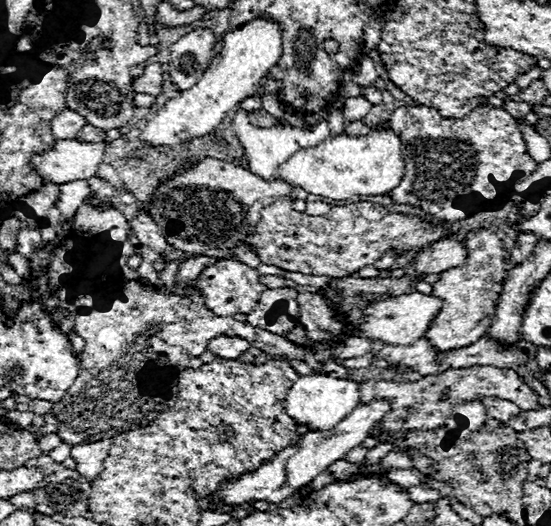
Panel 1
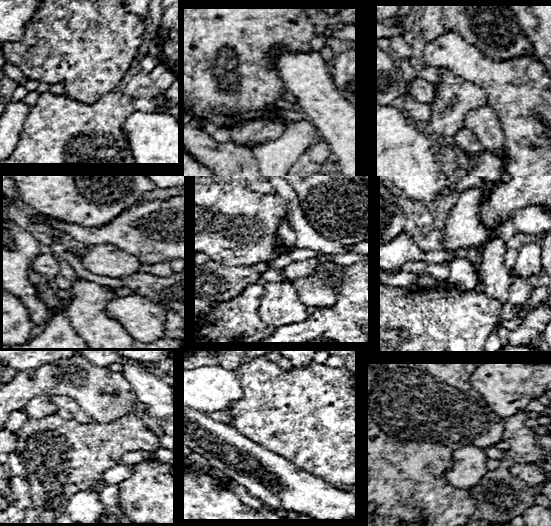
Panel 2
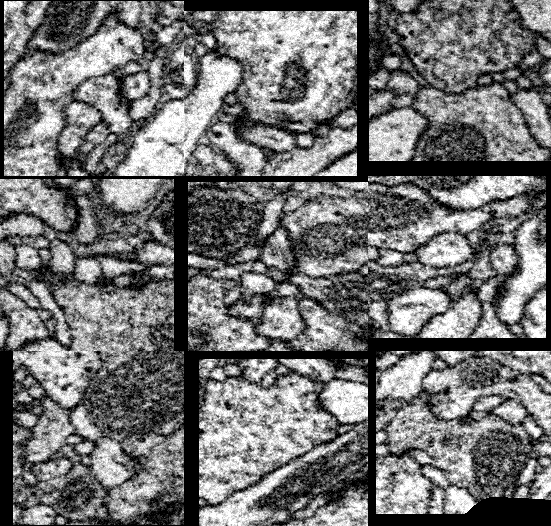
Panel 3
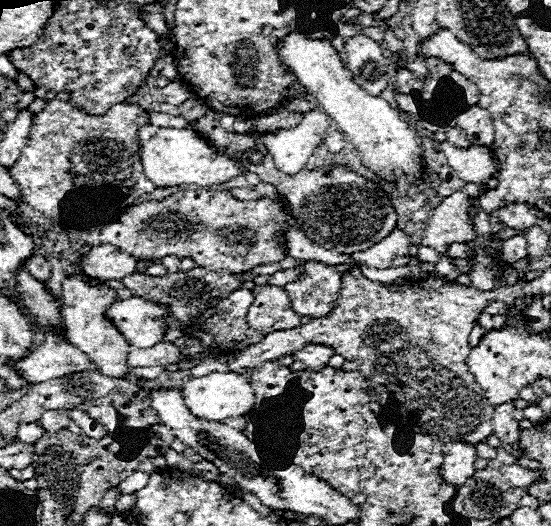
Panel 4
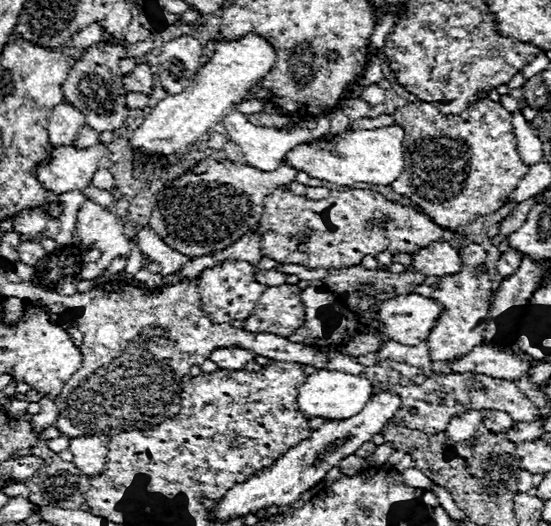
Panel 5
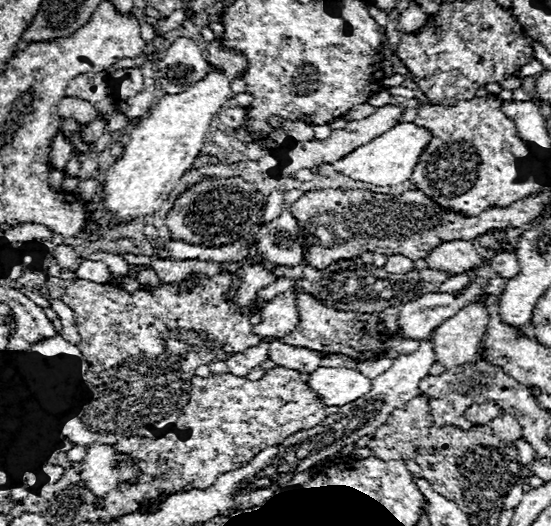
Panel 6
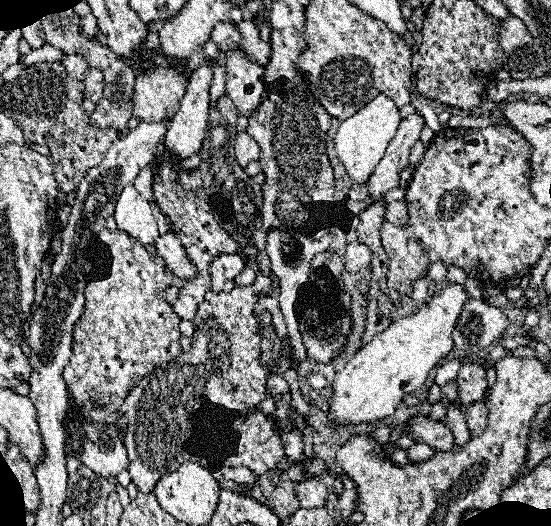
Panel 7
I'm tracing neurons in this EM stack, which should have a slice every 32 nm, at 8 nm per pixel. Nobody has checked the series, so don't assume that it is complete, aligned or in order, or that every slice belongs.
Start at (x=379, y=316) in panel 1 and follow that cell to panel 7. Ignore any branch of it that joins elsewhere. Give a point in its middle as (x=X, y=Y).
(x=184, y=133)

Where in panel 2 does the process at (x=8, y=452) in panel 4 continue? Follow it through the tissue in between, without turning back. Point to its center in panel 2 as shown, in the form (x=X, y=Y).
(x=3, y=442)

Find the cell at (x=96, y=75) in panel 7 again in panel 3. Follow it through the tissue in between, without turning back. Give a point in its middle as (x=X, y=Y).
(x=485, y=403)

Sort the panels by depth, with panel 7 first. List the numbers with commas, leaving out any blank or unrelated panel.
7, 6, 3, 2, 4, 5, 1

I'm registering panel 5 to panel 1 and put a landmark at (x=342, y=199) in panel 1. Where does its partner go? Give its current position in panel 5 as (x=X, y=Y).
(x=343, y=184)

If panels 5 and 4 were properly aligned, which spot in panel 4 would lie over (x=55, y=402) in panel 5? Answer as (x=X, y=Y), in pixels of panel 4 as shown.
(x=494, y=409)

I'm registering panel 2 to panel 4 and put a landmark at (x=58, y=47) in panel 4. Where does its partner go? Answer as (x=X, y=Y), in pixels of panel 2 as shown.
(x=48, y=42)

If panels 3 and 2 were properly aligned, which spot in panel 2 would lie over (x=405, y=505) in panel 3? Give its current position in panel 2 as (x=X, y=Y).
(x=142, y=509)

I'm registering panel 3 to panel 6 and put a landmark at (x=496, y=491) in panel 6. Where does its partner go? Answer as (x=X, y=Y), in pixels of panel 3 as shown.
(x=508, y=471)

